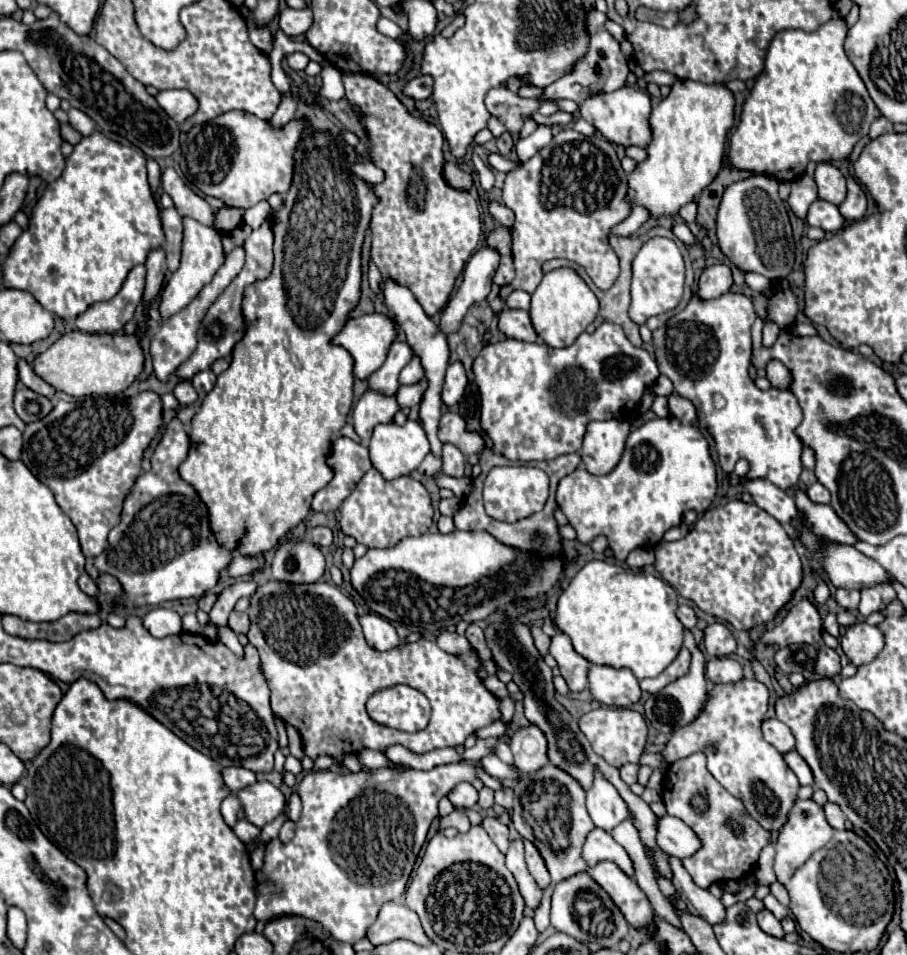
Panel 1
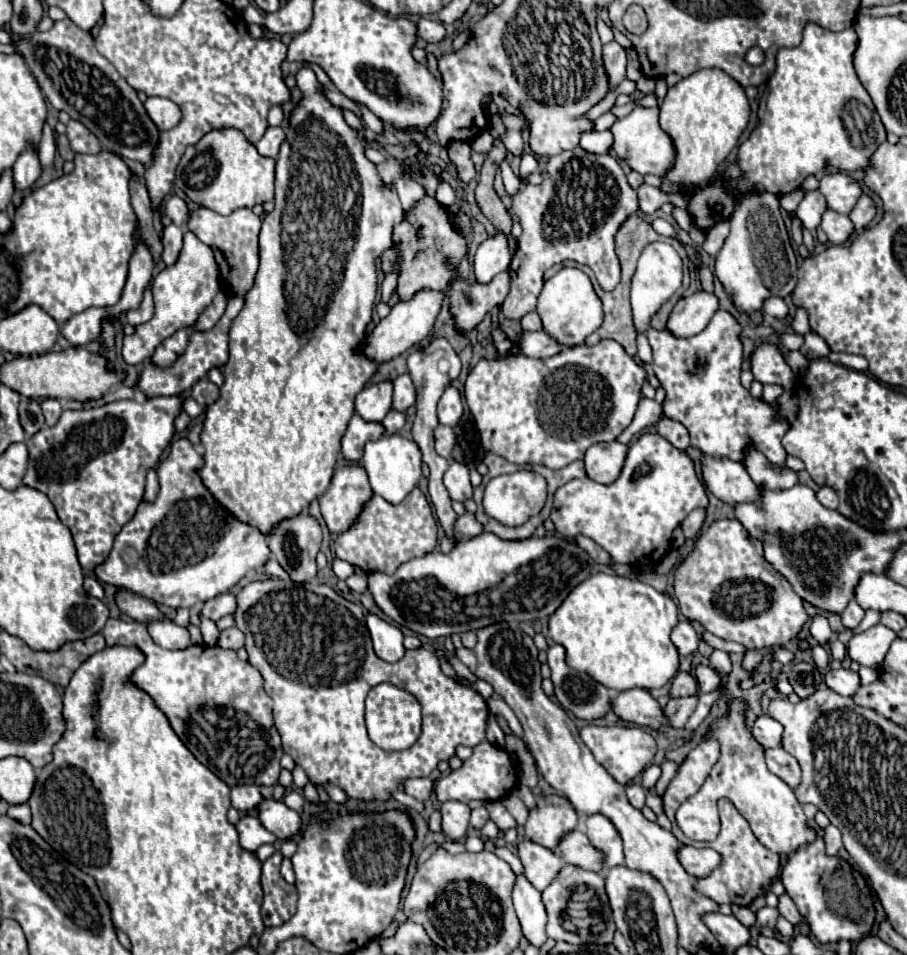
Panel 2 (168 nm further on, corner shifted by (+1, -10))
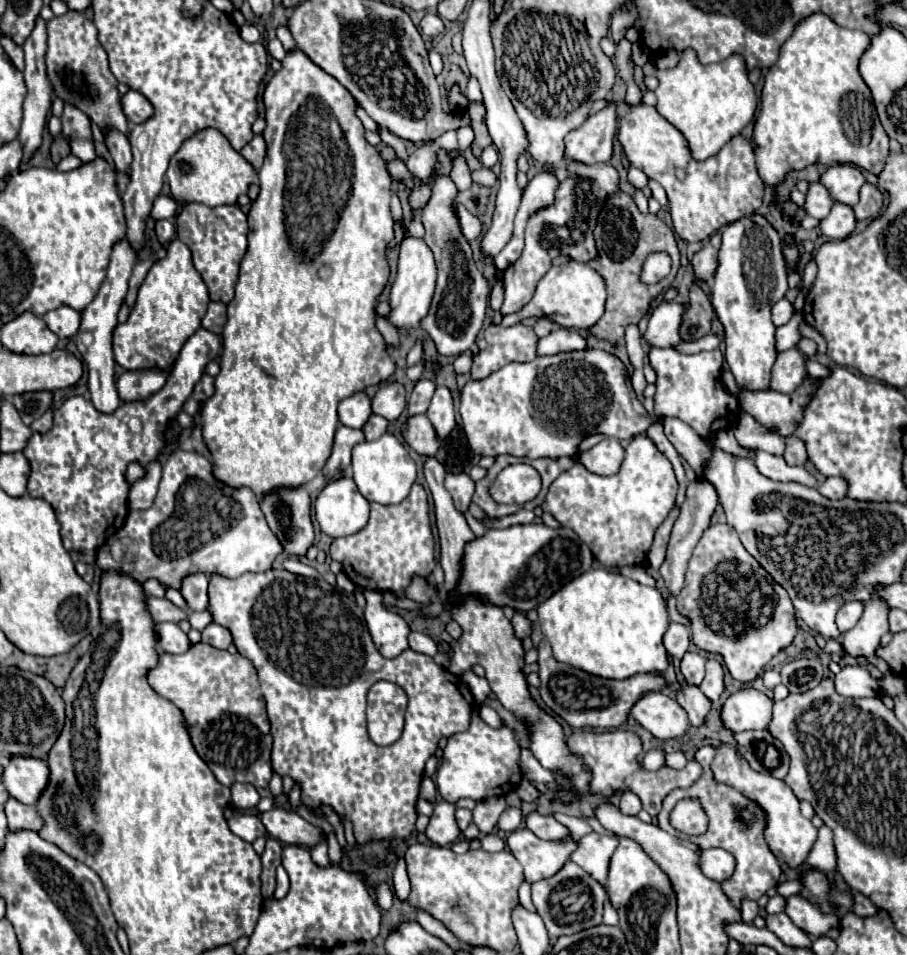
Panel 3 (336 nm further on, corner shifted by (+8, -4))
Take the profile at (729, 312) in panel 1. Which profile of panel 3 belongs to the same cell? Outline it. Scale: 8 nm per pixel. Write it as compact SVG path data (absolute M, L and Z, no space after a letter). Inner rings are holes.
M650 347L648 359L658 375L656 395L654 395L656 417L676 417L688 423L704 439L714 437L722 429L734 427L740 415L740 403L734 395L730 395L724 389L720 381L720 367L724 363L724 355L720 349L686 355L680 353L676 347L668 347L668 349ZM720 421L732 421L732 423L720 423Z

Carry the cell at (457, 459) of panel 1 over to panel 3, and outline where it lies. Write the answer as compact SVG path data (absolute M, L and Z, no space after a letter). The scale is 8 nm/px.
M464 471L448 473L444 487L452 495L456 509L464 513L468 509L468 503L472 501L472 493L474 493L474 481L470 479L470 475L466 475Z

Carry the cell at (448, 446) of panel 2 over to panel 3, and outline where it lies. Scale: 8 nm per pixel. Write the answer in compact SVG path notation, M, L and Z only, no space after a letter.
M416 415L408 419L408 429L404 433L404 439L420 455L436 455L440 447L440 437L426 415Z

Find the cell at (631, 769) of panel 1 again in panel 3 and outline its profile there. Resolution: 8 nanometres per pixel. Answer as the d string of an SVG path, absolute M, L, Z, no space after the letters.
M624 791L622 801L620 801L620 811L626 815L638 815L640 809L642 809L642 803L640 803L638 795L632 791Z

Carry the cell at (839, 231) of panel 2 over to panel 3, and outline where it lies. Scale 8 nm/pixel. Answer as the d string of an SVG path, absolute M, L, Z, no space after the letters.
M834 203L828 217L820 221L820 229L828 239L846 239L856 227L856 217L852 209L842 203Z

